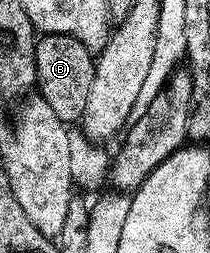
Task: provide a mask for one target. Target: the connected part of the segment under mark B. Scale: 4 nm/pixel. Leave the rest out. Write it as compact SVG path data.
M44 33L37 38L35 90L46 101L46 105L50 105L54 117L61 119L65 125L76 125L83 119L90 85L94 80L95 65L93 52L88 51L82 41L74 37Z

